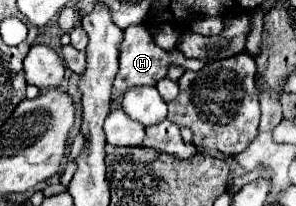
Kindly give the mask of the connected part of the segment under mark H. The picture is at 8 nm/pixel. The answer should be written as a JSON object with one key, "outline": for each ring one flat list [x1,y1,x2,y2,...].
{"outline":[[132,25,132,27,124,29,124,39,122,39,122,43,120,43,120,55,118,55,120,69,118,69,116,79,114,79,114,85,112,85,112,101,120,101,122,95,126,93,126,89,132,89,132,87,138,87,138,85,156,85,160,79,166,77,168,65,174,63,174,61,184,70,192,71,199,71,207,62,182,57,180,51,172,51,172,53,162,51,162,49,154,43,152,35,150,35,142,25]]}

